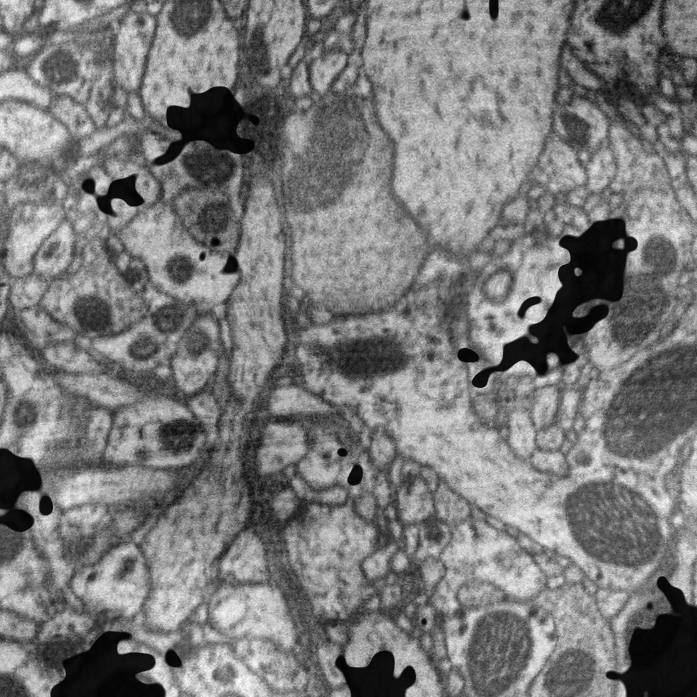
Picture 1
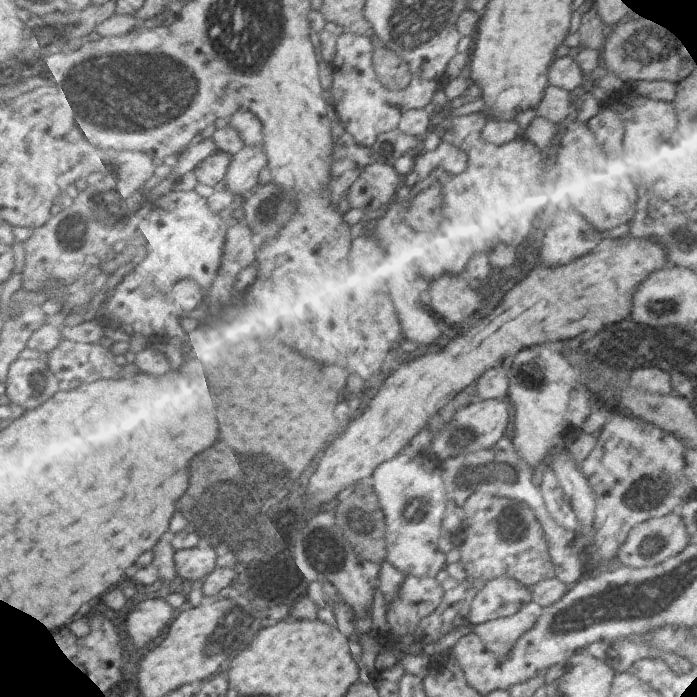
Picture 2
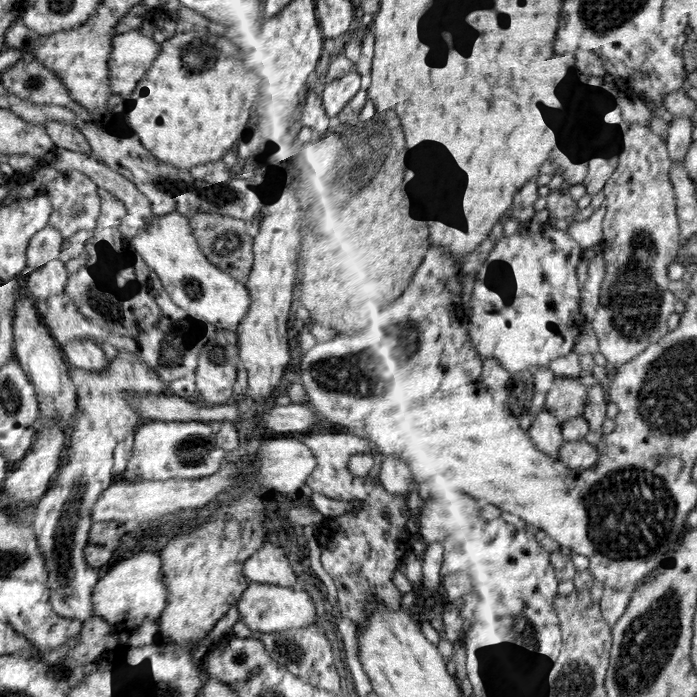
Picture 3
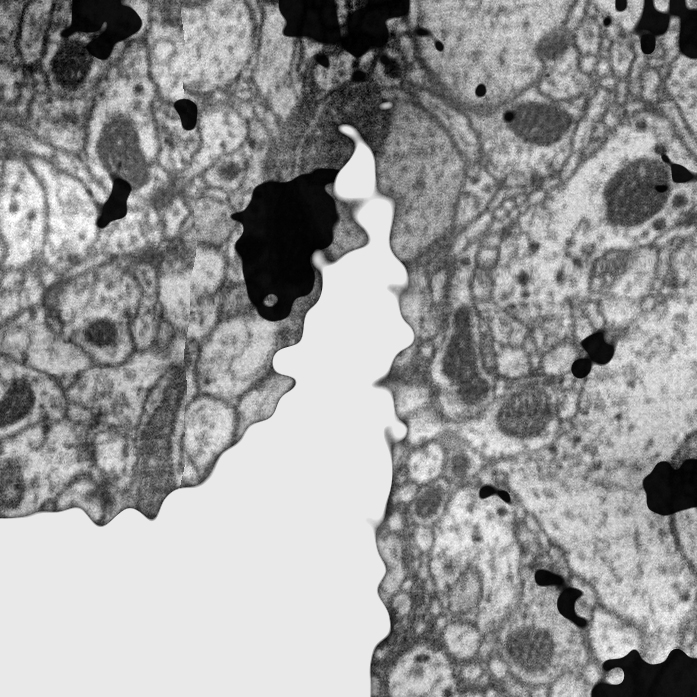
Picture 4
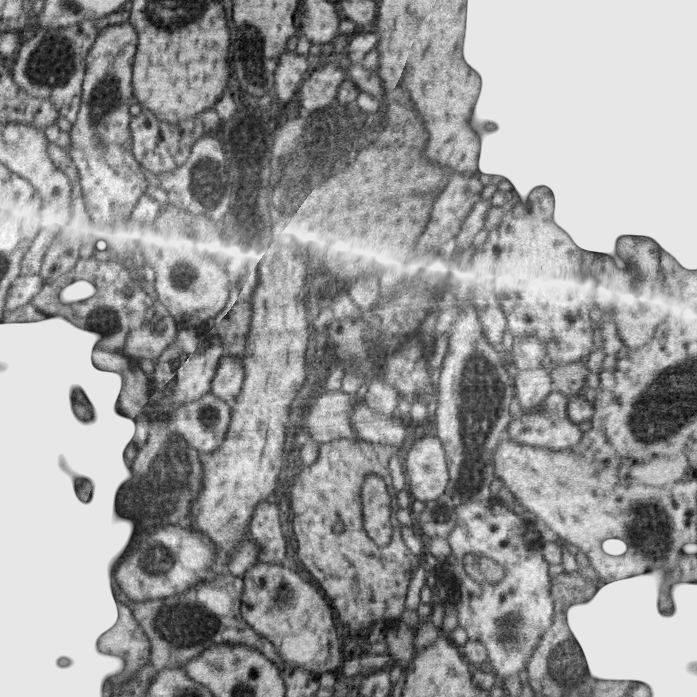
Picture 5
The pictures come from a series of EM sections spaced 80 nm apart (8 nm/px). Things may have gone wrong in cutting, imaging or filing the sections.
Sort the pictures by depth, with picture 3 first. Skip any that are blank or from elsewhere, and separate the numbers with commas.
3, 1, 2, 5, 4

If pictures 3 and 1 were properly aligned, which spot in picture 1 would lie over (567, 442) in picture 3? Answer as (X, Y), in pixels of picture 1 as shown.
(543, 454)

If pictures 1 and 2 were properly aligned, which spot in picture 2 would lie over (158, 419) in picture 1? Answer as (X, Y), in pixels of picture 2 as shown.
(540, 405)

